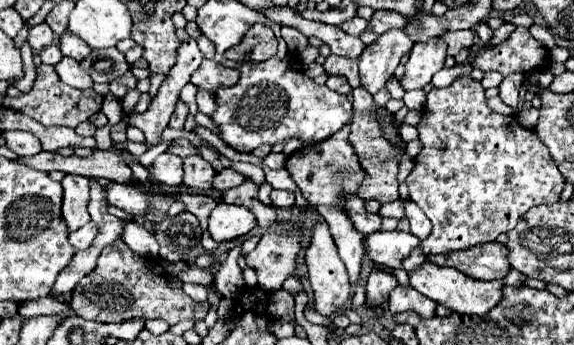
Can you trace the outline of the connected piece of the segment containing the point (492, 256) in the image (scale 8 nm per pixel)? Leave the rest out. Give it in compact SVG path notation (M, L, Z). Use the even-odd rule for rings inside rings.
M498 241L474 245L448 255L432 255L428 261L442 267L456 267L460 273L480 281L504 279L512 269L508 263L508 247Z

